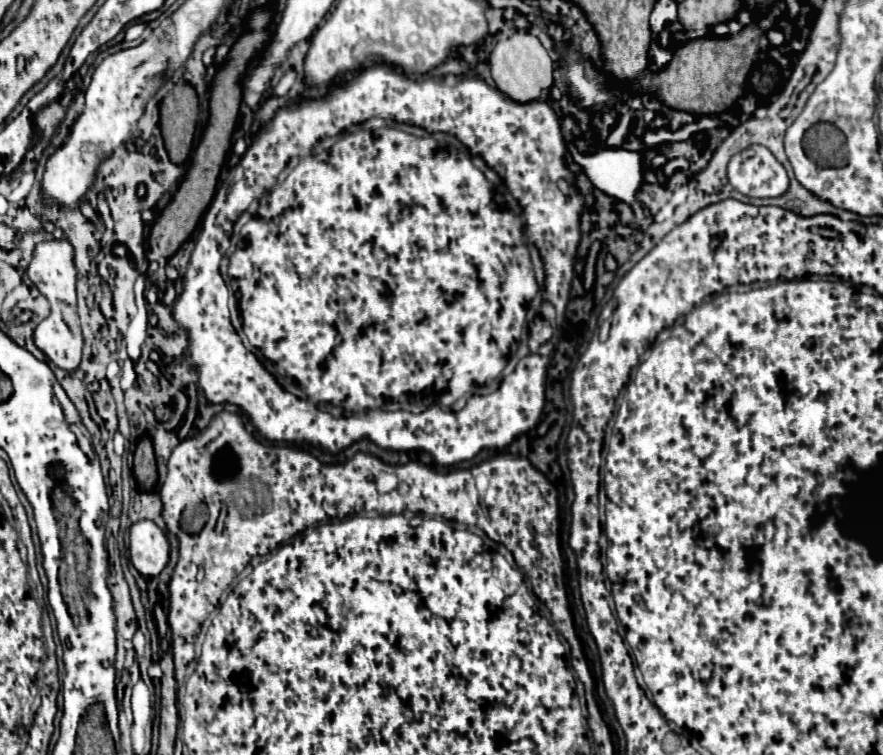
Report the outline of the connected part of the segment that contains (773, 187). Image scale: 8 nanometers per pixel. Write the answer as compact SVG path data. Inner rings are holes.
M752 145L748 157L734 155L728 163L730 185L748 197L778 197L788 189L788 175L782 163L762 145Z

